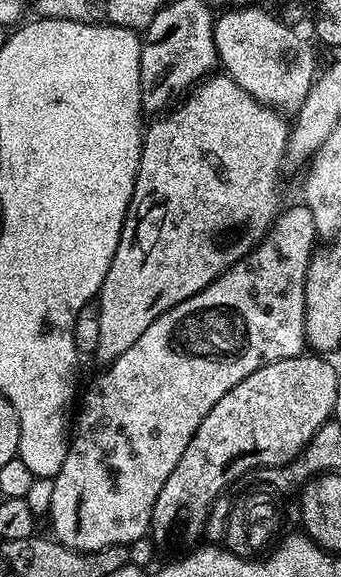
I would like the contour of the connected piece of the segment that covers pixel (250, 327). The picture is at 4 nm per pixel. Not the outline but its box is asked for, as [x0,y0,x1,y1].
[48,204,318,554]

